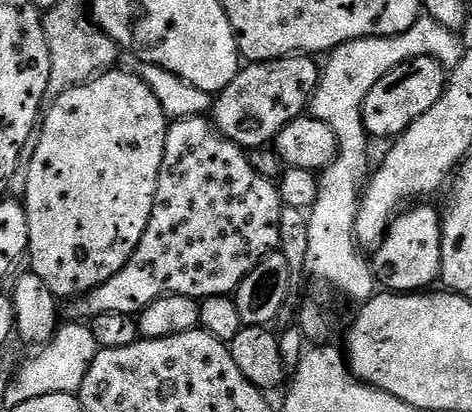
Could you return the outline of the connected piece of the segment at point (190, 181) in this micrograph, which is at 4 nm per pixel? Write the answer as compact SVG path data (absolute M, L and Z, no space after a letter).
M206 115L171 120L167 125L165 154L157 178L157 194L153 198L149 226L145 226L137 250L133 250L129 262L125 262L109 282L83 296L74 297L66 305L66 315L68 312L71 315L68 317L75 322L90 322L101 314L138 317L149 302L157 302L157 298L162 296L188 296L200 302L214 296L231 296L267 253L280 247L279 239L283 236L285 205L276 181L262 176L247 156L250 155L242 146L219 135Z

